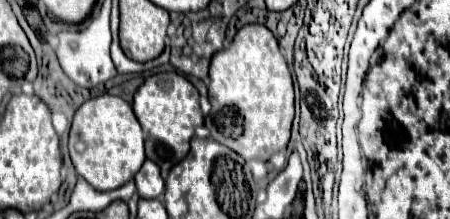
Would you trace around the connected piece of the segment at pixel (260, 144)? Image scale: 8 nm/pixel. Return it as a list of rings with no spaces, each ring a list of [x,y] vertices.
[[[265,25],[241,27],[231,47],[213,55],[209,77],[213,109],[205,125],[211,131],[211,139],[227,145],[245,161],[269,161],[273,153],[287,147],[295,116],[293,77],[275,35]]]

